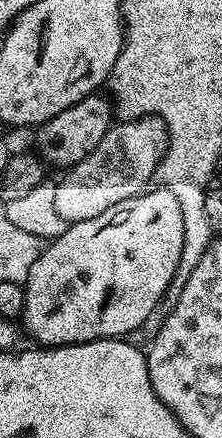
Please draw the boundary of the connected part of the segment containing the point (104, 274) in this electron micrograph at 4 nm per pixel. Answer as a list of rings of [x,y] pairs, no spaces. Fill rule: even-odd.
[[[162,188],[154,190],[123,198],[123,202],[115,202],[111,210],[95,214],[95,218],[68,225],[65,233],[44,245],[24,282],[25,309],[20,323],[23,328],[25,324],[33,342],[46,348],[62,348],[92,340],[125,338],[130,335],[128,332],[143,327],[149,315],[160,309],[171,278],[175,278],[185,239],[175,196]]]

